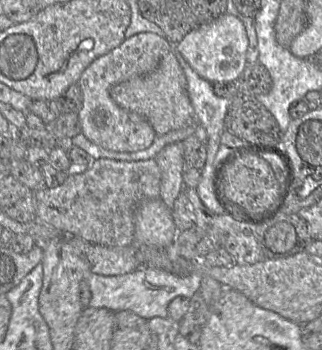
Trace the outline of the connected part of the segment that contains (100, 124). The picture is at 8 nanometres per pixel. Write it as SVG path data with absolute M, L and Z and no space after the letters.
M142 32L125 39L121 45L96 58L85 69L78 82L83 93L79 118L82 132L90 141L115 152L135 152L152 145L157 134L150 122L135 112L119 107L110 97L110 90L116 84L153 72L170 50L166 37Z

